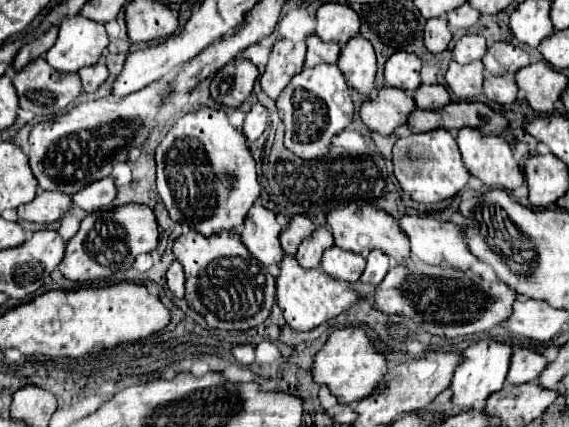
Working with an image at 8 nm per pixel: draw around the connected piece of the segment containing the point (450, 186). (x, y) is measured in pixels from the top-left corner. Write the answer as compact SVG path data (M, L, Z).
M436 129L430 133L420 133L420 135L398 139L394 143L392 163L394 163L394 175L402 191L408 193L410 199L418 203L432 205L444 199L452 199L464 189L464 185L470 179L470 173L462 163L456 139L446 129Z

